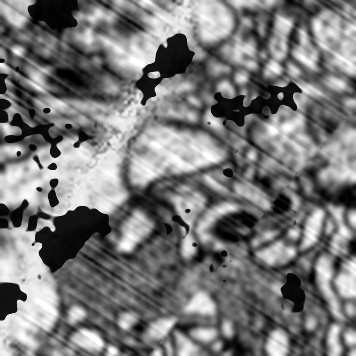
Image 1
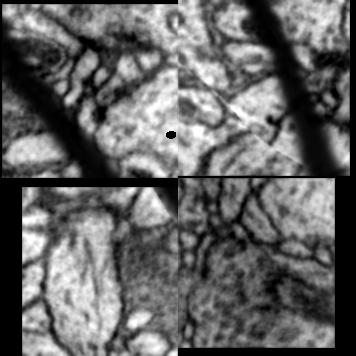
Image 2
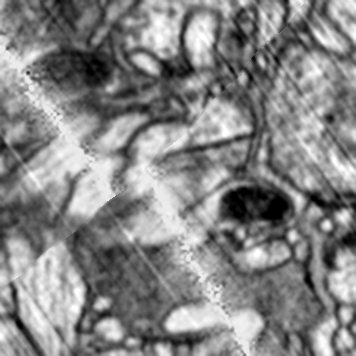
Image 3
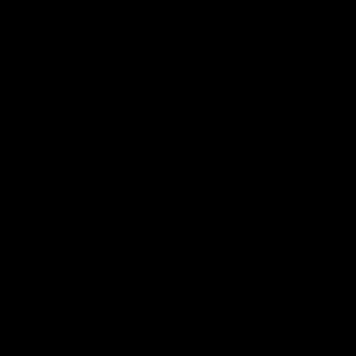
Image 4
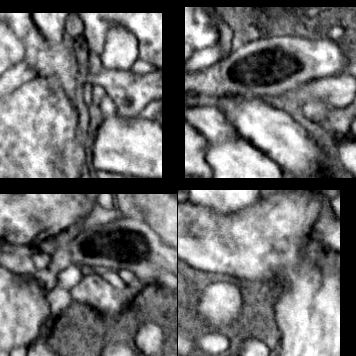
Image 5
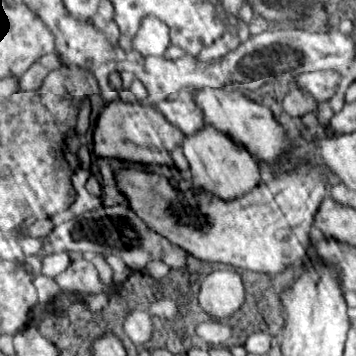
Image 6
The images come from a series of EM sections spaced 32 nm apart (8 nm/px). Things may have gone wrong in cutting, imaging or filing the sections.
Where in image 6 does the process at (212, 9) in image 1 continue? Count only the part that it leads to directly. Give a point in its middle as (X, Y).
(151, 38)

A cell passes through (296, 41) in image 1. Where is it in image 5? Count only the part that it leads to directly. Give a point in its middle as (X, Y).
(23, 73)

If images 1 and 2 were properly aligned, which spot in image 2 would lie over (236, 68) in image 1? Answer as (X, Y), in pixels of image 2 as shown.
(183, 235)

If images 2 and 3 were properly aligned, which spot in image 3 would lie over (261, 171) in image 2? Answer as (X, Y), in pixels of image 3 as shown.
(34, 202)

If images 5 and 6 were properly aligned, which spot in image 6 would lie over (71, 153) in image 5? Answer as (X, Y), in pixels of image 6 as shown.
(72, 141)

